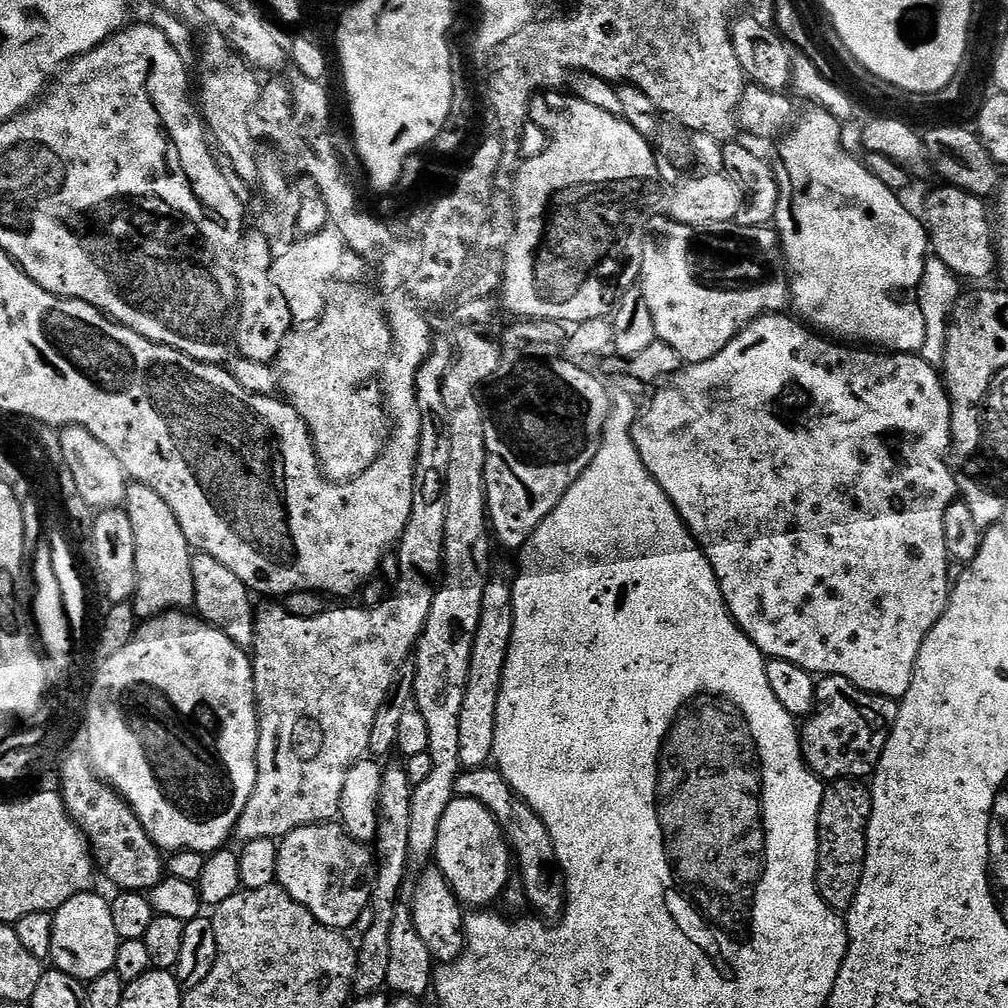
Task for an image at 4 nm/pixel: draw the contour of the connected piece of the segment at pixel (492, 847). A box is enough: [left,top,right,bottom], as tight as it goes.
[434,798,514,906]

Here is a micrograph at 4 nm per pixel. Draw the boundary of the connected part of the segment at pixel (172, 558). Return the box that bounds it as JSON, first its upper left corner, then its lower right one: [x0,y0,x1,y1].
[126,483,195,621]

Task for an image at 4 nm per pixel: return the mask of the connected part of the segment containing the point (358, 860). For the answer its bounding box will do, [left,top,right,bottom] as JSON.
[274,822,376,929]

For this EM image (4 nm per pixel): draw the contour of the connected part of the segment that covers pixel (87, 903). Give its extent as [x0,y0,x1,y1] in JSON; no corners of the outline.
[51,892,121,982]

